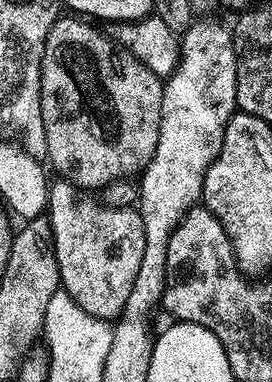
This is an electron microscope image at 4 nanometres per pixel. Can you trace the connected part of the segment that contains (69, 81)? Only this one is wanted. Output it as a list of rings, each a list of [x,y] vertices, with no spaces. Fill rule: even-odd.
[[[58,17],[55,25],[51,25],[41,58],[41,108],[47,137],[47,163],[61,174],[58,176],[79,189],[100,189],[111,181],[136,176],[152,161],[159,145],[163,79],[141,63],[131,50],[116,47],[100,31],[100,26],[81,17],[65,18]]]

